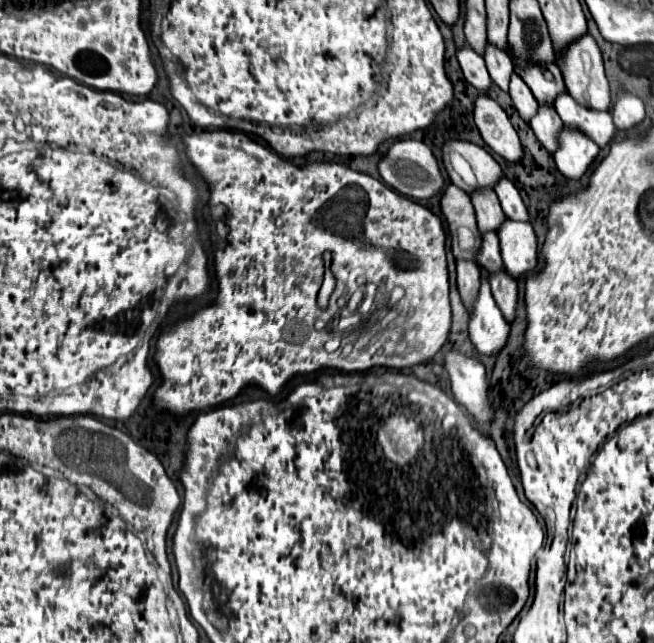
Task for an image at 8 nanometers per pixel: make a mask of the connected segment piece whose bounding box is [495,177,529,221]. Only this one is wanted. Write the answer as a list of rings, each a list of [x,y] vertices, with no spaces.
[[[501,179],[497,185],[495,185],[495,193],[501,201],[501,207],[507,215],[507,219],[513,219],[513,221],[529,221],[529,213],[527,213],[527,207],[519,195],[519,191],[515,189],[515,185],[509,181],[509,179]]]

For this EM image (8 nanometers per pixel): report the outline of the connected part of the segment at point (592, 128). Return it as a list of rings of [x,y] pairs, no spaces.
[[[569,93],[557,97],[555,109],[565,125],[571,125],[571,129],[583,129],[583,133],[587,133],[587,137],[591,137],[601,149],[615,137],[617,129],[609,113],[581,107]]]

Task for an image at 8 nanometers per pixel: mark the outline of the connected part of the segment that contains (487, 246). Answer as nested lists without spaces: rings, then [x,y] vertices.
[[[495,233],[483,235],[479,265],[485,267],[485,269],[503,269],[503,259],[501,259],[501,253],[499,253],[499,239],[495,237]]]

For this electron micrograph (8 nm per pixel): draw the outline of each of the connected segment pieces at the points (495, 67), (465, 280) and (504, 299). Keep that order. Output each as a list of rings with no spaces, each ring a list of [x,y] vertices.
[[[487,45],[485,63],[487,63],[487,69],[489,69],[489,75],[491,75],[493,83],[499,85],[499,89],[509,91],[509,79],[513,75],[511,57],[507,57],[505,51],[501,51],[501,49],[493,47],[493,45]]]
[[[457,261],[457,287],[463,305],[471,313],[471,297],[475,297],[475,289],[479,289],[479,267],[473,261]]]
[[[505,271],[491,275],[489,283],[491,283],[493,297],[497,301],[497,307],[501,309],[507,323],[511,323],[515,319],[515,309],[517,309],[517,283]]]

